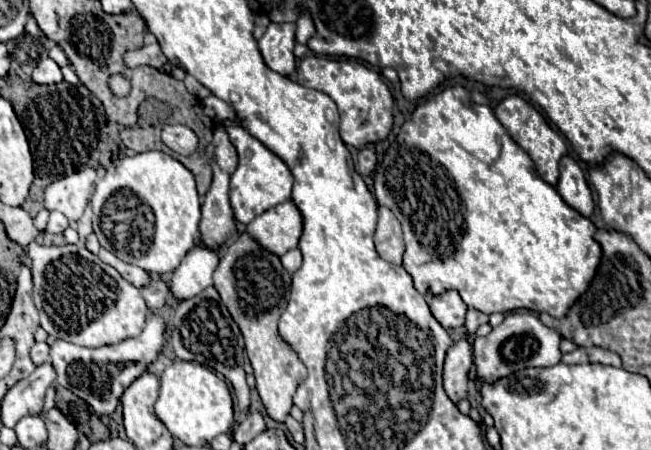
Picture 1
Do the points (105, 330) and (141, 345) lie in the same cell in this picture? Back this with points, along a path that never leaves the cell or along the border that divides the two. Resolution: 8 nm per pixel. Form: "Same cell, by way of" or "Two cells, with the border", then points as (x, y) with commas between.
Two cells, with the border (52, 340), (66, 340), (66, 342), (72, 342), (72, 344), (86, 348), (99, 348), (117, 344), (139, 336), (144, 331), (150, 312)

